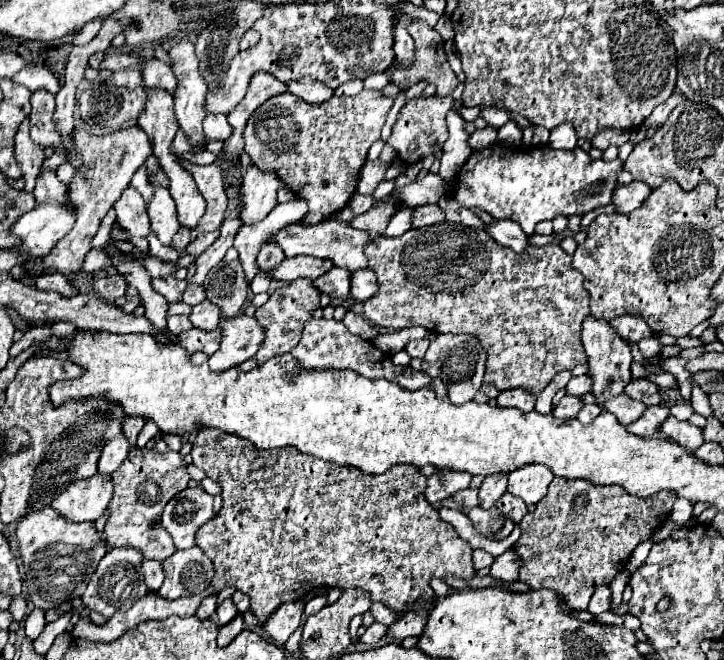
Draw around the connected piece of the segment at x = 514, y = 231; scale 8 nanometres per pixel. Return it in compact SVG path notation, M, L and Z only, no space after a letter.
M494 221L492 225L488 225L488 235L496 243L502 243L504 247L510 247L512 251L518 251L518 253L530 247L530 241L524 235L522 227L518 227L518 223L514 221Z

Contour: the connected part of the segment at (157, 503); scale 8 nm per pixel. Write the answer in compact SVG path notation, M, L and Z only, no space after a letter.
M132 447L124 463L110 475L114 485L114 497L108 505L106 519L106 537L110 547L134 547L144 555L144 559L164 561L170 557L176 547L168 535L168 531L160 525L162 509L170 497L188 487L188 471L186 461L176 451L158 453L148 447Z

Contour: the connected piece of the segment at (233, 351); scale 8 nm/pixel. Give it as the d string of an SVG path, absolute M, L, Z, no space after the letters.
M238 315L232 319L222 319L220 323L222 343L220 349L210 357L210 371L222 373L230 367L238 367L246 359L254 357L260 343L264 341L264 329L254 317Z

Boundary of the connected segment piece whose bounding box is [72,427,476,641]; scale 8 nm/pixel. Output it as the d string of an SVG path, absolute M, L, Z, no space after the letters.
M202 427L192 443L192 459L196 465L200 465L206 475L216 481L220 487L222 487L222 509L214 515L214 519L210 519L208 523L204 523L200 529L198 529L198 535L196 535L196 545L204 551L204 555L214 563L214 579L210 581L210 585L200 593L200 595L192 595L192 597L182 597L182 599L162 599L158 593L150 591L146 593L138 603L134 603L134 607L130 611L124 613L124 617L120 619L120 613L114 615L112 619L108 619L106 625L98 627L94 625L90 619L80 619L74 629L72 629L72 635L74 637L80 637L80 639L88 639L88 641L114 641L118 637L122 637L126 631L134 629L138 623L142 621L150 621L150 619L156 619L156 621L162 621L166 617L172 617L172 615L178 615L178 617L186 617L186 615L194 615L198 605L214 595L214 593L220 593L222 587L236 587L240 589L248 599L250 599L250 611L252 615L260 621L260 623L266 623L266 619L282 605L286 603L286 597L284 593L288 591L288 601L298 601L302 599L308 591L316 589L316 587L328 587L328 589L362 589L370 595L372 601L380 601L384 603L390 611L394 611L396 615L404 615L408 611L430 611L432 605L434 605L434 589L430 587L430 581L434 577L458 577L458 579L472 579L476 575L474 567L472 567L472 547L454 531L454 527L446 521L442 521L438 517L438 511L424 499L424 489L426 489L426 477L418 473L418 467L410 467L410 465L396 465L396 467L390 467L390 471L382 473L382 475L366 475L362 471L358 471L356 467L346 467L346 465L336 465L336 463L330 463L330 461L322 461L322 459L314 459L310 455L302 455L302 451L294 449L294 447L282 447L282 449L274 449L274 451L258 451L254 447L254 443L250 443L248 439L242 439L238 435L226 435L226 431L218 431L218 429L208 429L208 427Z

